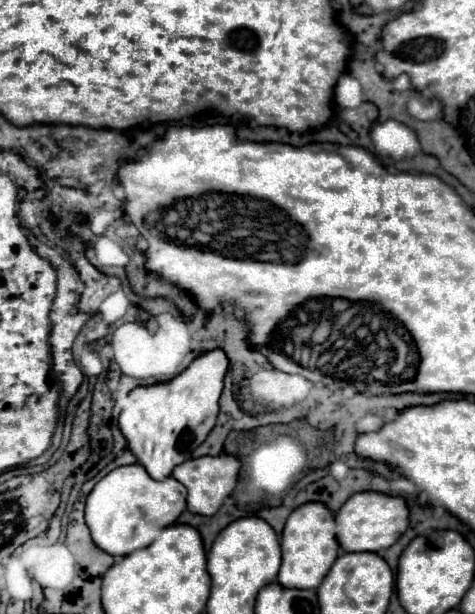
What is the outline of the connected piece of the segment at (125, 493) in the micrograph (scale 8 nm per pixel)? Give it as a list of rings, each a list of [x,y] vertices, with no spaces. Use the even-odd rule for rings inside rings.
[[[138,463],[124,465],[102,477],[88,495],[84,521],[92,531],[92,541],[108,555],[130,555],[148,547],[156,535],[172,525],[186,509],[186,487],[174,477],[154,481]]]

